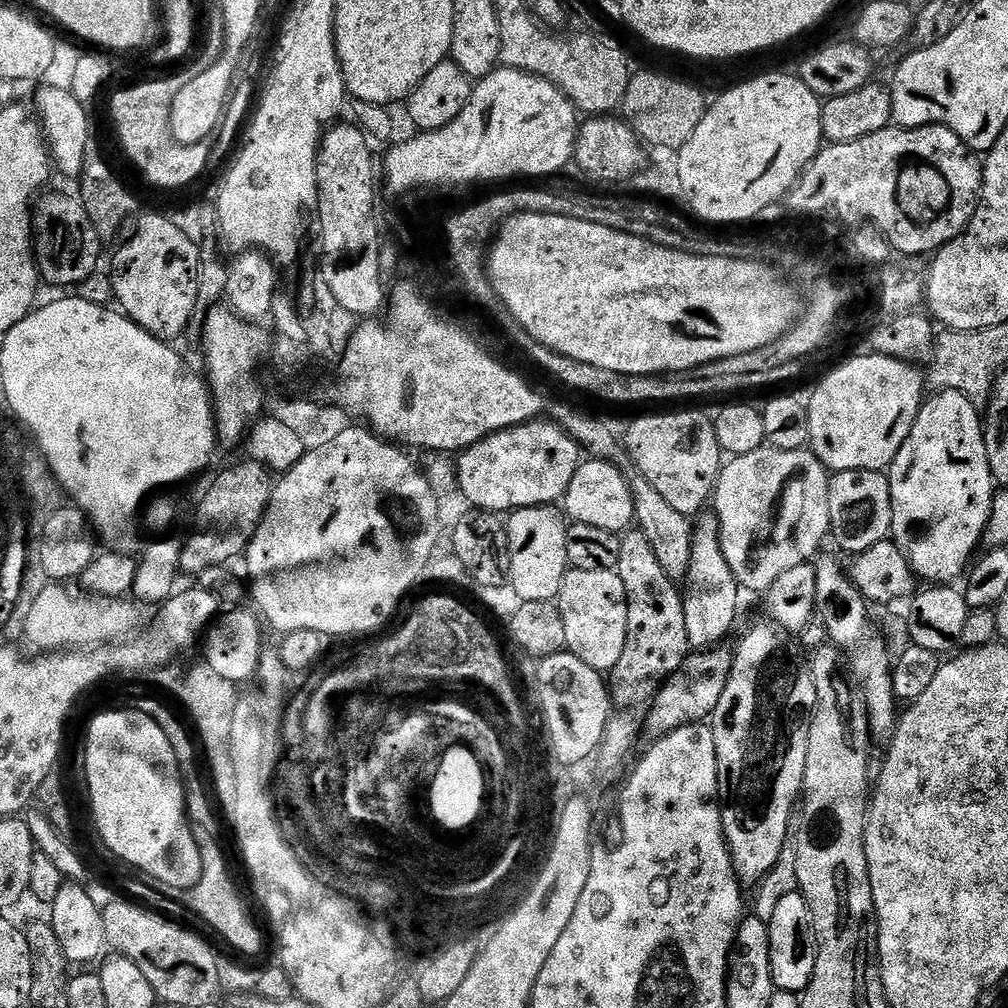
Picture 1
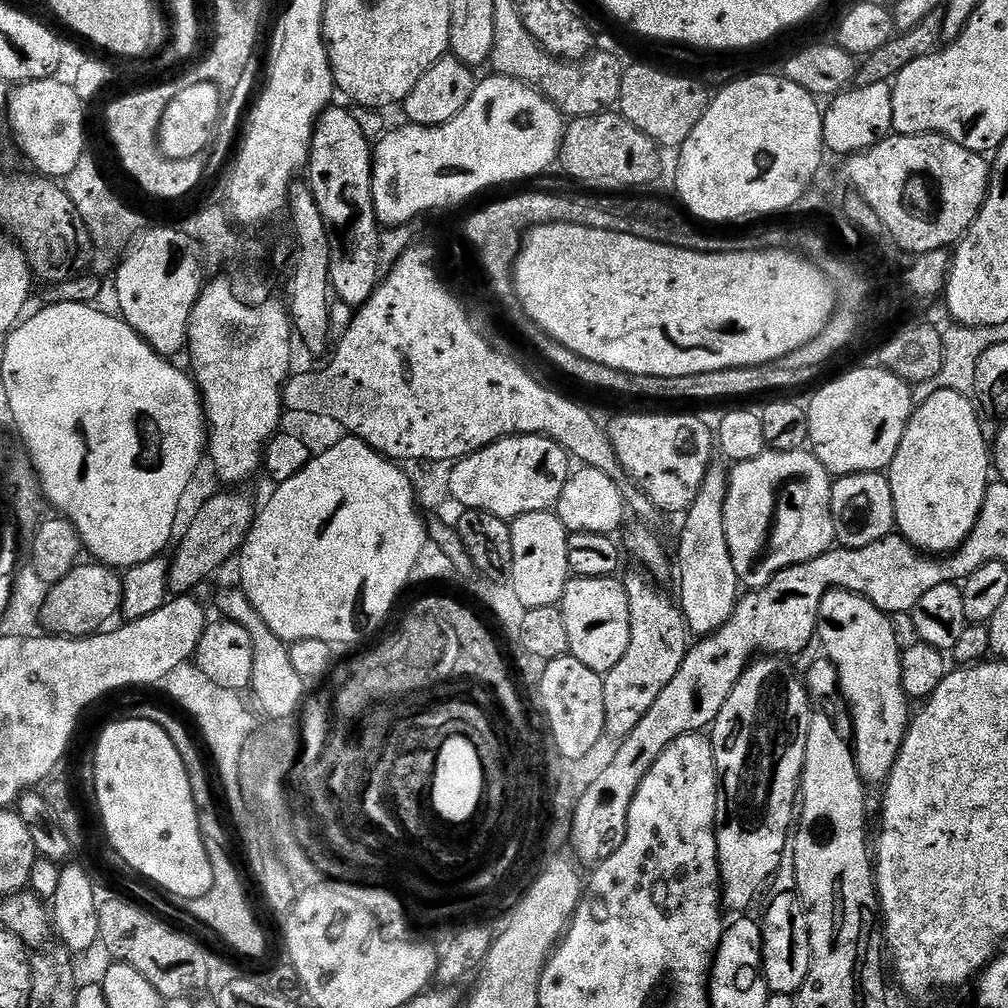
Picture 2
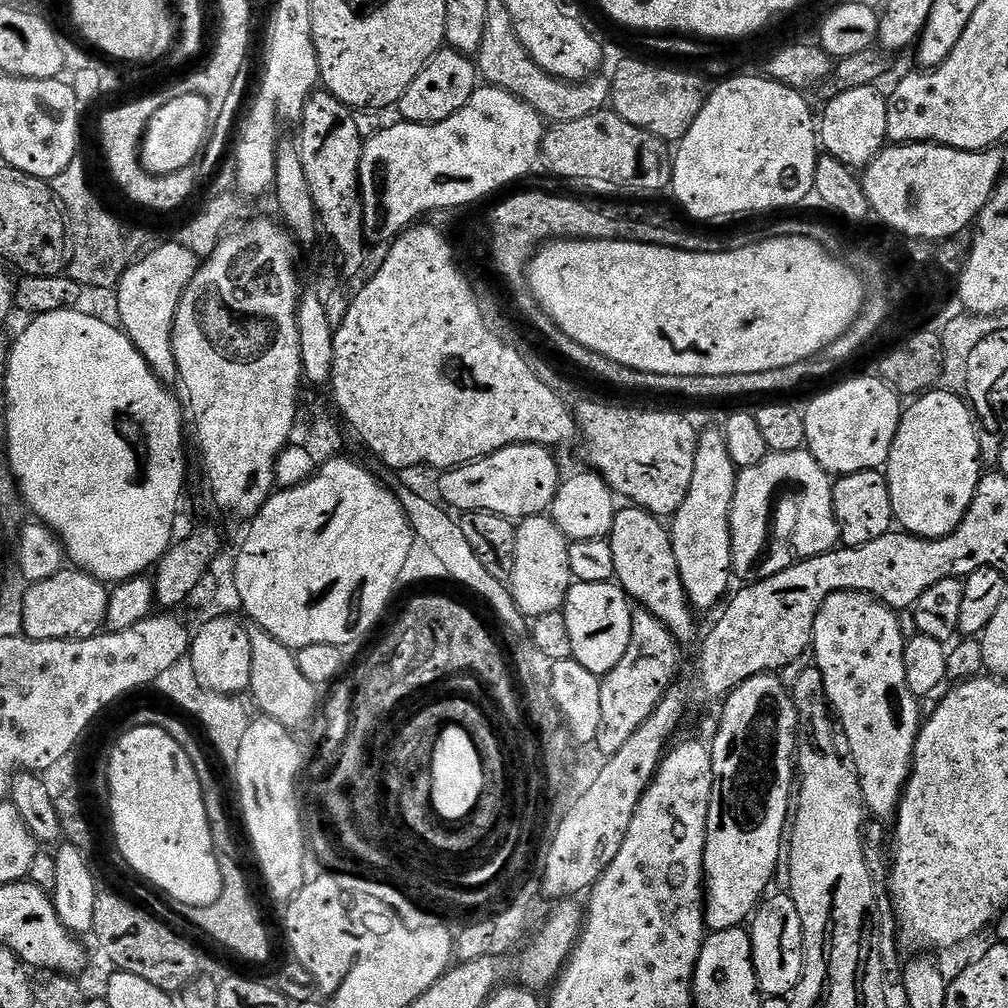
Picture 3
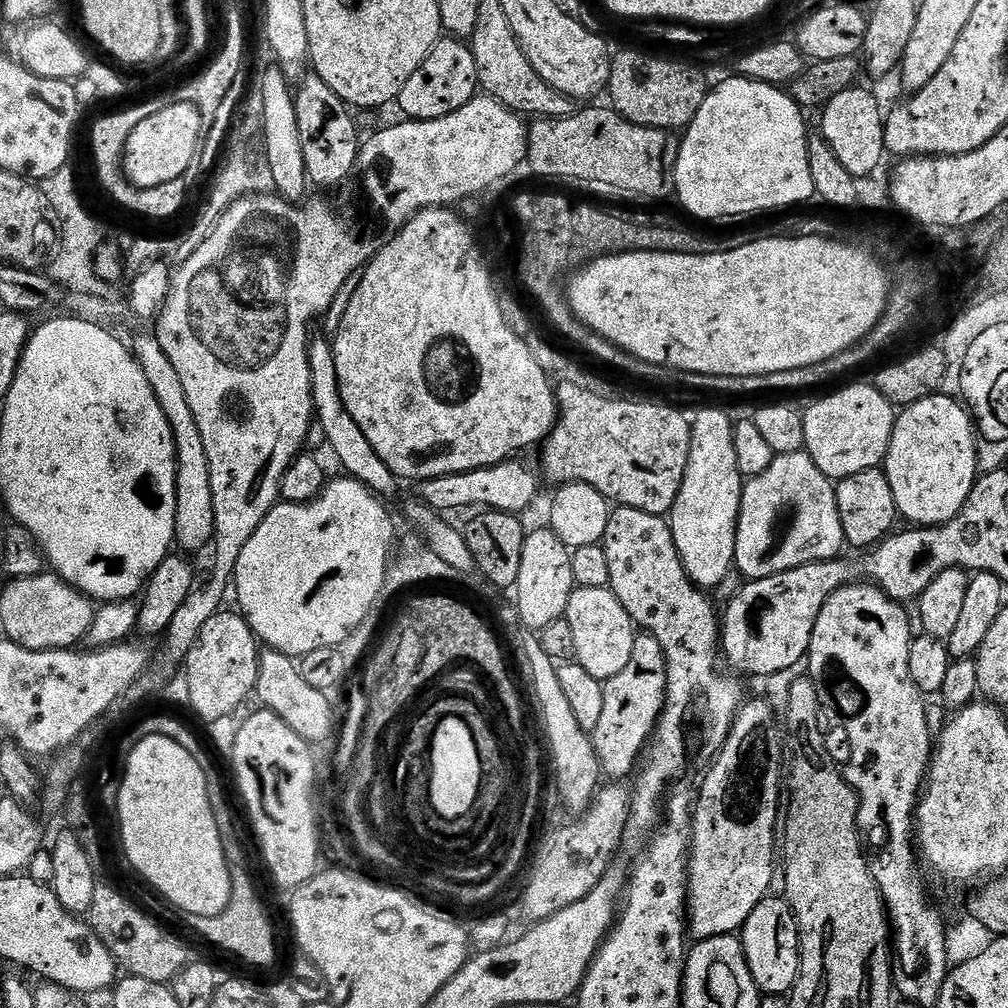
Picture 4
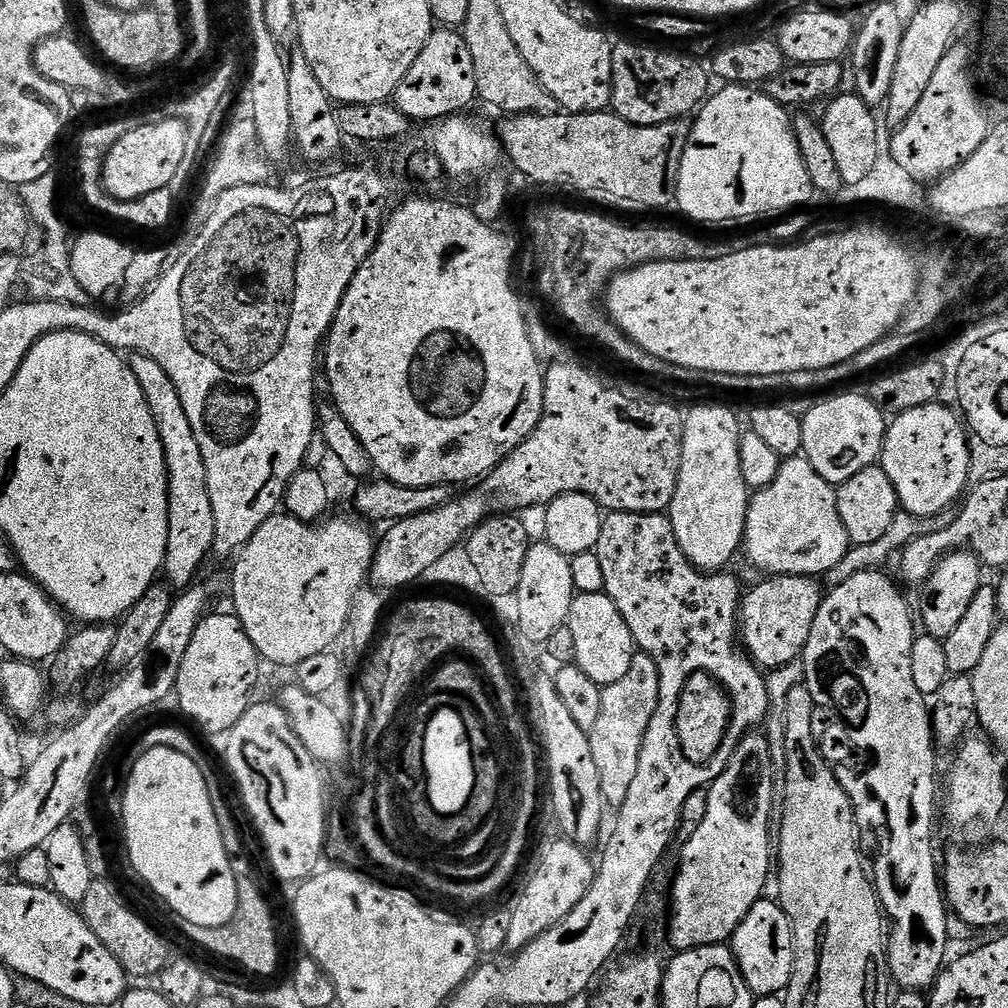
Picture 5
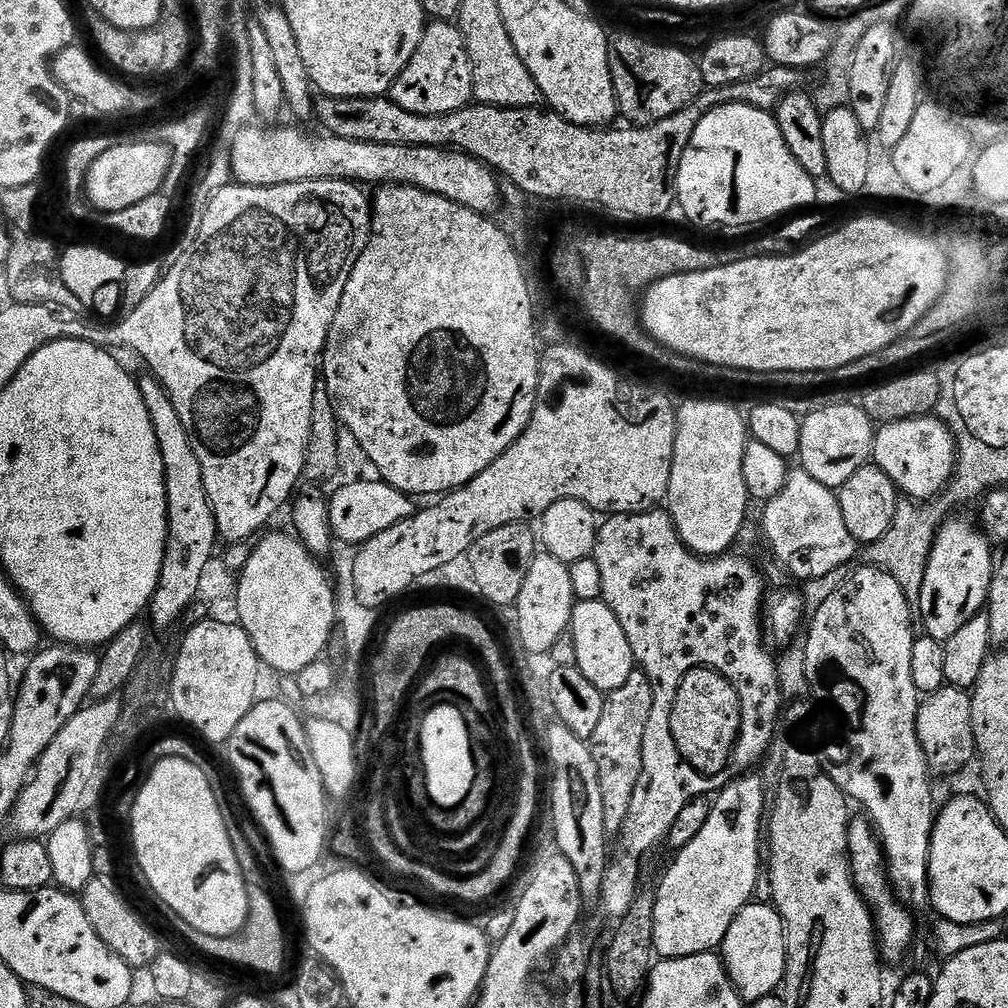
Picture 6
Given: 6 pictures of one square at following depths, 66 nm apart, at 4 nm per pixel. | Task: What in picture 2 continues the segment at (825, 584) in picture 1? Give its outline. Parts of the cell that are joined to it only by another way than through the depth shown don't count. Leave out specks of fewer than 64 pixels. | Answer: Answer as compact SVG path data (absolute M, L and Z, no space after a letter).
M832 588L824 595L822 602L820 603L820 620L816 623L816 631L818 633L818 644L824 647L823 655L829 660L831 664L836 668L836 679L838 681L838 692L842 697L845 696L848 699L848 704L852 707L852 732L856 735L854 739L854 751L856 753L856 765L860 771L860 777L864 780L865 785L872 786L872 784L883 785L887 781L888 776L892 773L892 767L894 766L896 759L900 754L900 747L904 742L904 736L908 732L908 726L910 723L910 711L908 712L908 704L910 705L910 698L904 692L902 686L902 662L900 657L902 651L898 646L898 641L895 638L893 621L890 619L889 613L880 612L878 606L874 606L870 601L860 595L859 591L849 590L847 588Z

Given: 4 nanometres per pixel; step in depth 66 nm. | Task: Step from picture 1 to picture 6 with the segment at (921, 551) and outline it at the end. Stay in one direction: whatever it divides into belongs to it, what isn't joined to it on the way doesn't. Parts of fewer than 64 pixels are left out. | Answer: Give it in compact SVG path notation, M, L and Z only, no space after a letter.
M935 415L890 422L876 428L872 460L896 484L907 499L923 502L934 499L951 482L956 469L956 439Z

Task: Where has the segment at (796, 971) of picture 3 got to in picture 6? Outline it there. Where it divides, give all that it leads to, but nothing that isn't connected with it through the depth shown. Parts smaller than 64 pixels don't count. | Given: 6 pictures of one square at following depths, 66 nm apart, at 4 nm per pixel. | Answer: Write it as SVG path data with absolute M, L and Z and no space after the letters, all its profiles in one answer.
M771 903L747 904L738 918L730 922L730 930L726 930L722 945L722 959L740 999L745 1002L773 995L783 985L788 943L784 933L784 919Z

